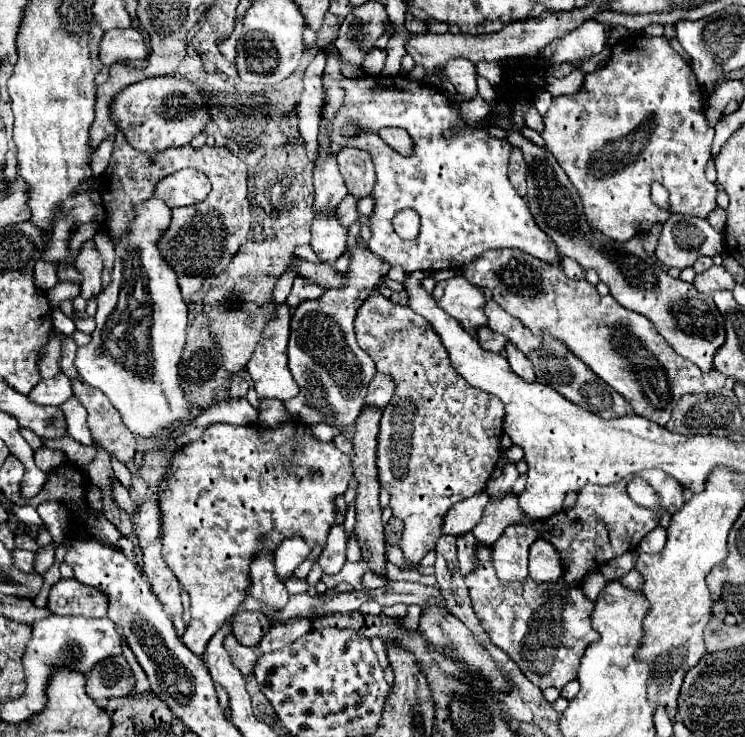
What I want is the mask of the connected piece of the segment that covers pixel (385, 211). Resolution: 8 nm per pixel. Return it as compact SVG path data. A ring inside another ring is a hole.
M396 74L396 76L342 78L338 80L338 84L342 84L344 90L344 104L338 110L338 116L334 116L334 120L330 122L330 148L334 148L334 156L346 146L366 150L372 154L376 168L376 186L370 194L374 198L374 212L370 216L372 238L368 242L368 248L374 254L378 254L392 266L400 266L406 274L416 270L422 272L438 272L444 268L458 270L464 264L476 260L482 252L494 248L516 248L528 252L530 256L536 256L542 262L560 266L560 254L556 244L550 240L550 236L546 236L546 232L538 228L538 224L534 224L526 200L518 196L518 192L514 192L514 186L508 180L506 170L512 146L508 144L506 138L496 138L490 136L486 130L468 126L452 108L452 102L444 94L444 90L424 80L410 80L408 76ZM346 122L358 122L360 126L366 126L368 132L358 138L344 138L340 134L340 126ZM386 126L404 128L410 134L412 138L410 156L398 154L378 136L378 130ZM442 130L450 130L452 138L444 138ZM402 208L412 208L422 216L422 230L416 240L402 240L392 228L392 218Z

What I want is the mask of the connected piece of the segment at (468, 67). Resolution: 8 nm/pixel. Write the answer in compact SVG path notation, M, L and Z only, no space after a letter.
M466 58L448 60L444 70L460 94L470 96L470 98L474 98L478 94L478 90L476 90L476 66L470 60L466 60Z

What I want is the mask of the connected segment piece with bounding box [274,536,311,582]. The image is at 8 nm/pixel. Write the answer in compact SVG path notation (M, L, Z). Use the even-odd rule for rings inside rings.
M294 536L290 540L284 540L282 548L278 548L274 554L274 564L276 564L278 576L286 582L292 576L292 572L296 570L296 566L302 560L306 560L310 552L311 549L300 537Z

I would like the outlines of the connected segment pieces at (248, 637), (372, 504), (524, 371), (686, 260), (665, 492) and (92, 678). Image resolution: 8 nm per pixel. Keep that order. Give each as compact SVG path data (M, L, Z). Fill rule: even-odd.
M238 610L232 616L232 634L244 646L256 646L268 628L270 628L270 618L264 612Z
M364 408L362 414L356 420L356 432L354 432L354 456L352 456L352 466L354 466L354 476L358 480L358 496L356 496L356 540L362 548L362 558L366 560L368 568L376 574L386 574L384 570L384 562L386 562L386 554L384 554L384 526L382 526L382 510L378 506L378 492L380 492L380 484L378 484L378 468L376 468L376 436L380 430L380 416L382 412L378 408Z
M510 342L506 344L506 358L508 358L508 362L510 362L510 368L520 376L520 378L524 378L526 382L534 382L536 380L536 376L534 376L534 370L532 370L532 364L530 364L530 360L522 354L522 352L518 352L518 348L514 348Z
M672 214L662 228L662 234L658 238L658 246L654 250L656 258L666 264L668 268L688 268L692 266L700 256L716 256L716 254L724 254L726 252L726 244L724 244L724 236L720 232L716 232L708 220L704 218L696 218L696 216L680 216L680 214Z
M670 480L670 484L658 484L658 494L660 494L660 506L664 512L674 514L682 508L684 498L682 498L682 486L676 480Z
M112 656L96 664L86 676L86 692L92 700L128 696L134 688L134 676L124 656Z

